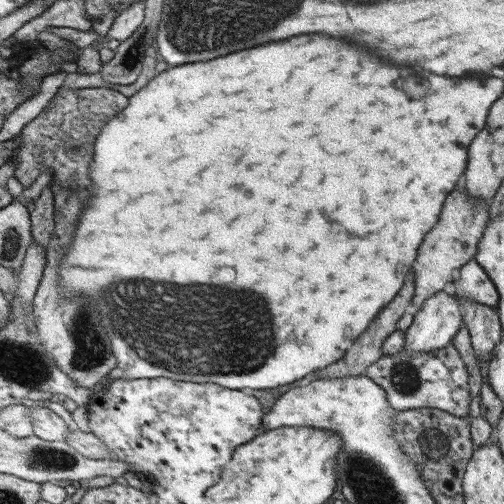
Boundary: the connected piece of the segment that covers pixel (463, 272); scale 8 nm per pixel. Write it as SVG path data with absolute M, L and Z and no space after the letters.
M475 258L464 263L459 270L460 278L453 282L456 287L455 296L458 299L467 298L486 306L497 306L497 287Z

